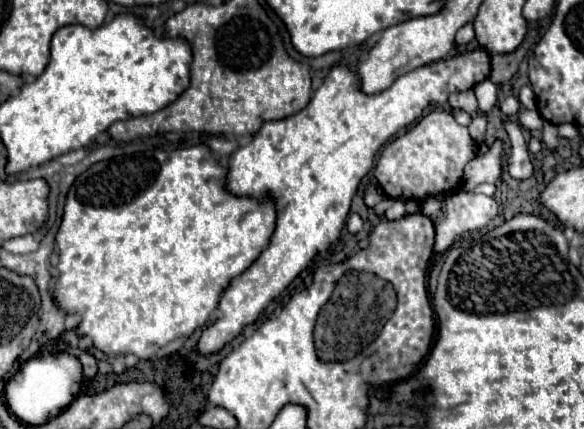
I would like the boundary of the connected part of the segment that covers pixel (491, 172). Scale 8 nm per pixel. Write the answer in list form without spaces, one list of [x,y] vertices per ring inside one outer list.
[[[497,140],[483,158],[473,158],[463,172],[461,190],[471,192],[475,186],[483,182],[495,184],[503,172],[503,144]]]

